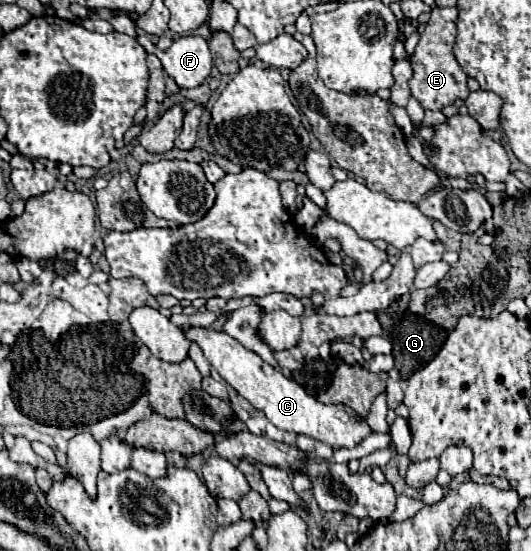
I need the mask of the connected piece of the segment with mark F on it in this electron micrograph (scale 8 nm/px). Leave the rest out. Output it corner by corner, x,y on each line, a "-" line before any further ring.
182,35
172,43
170,49
156,49
154,55
160,59
164,71
182,89
202,85
212,69
208,39
200,35

